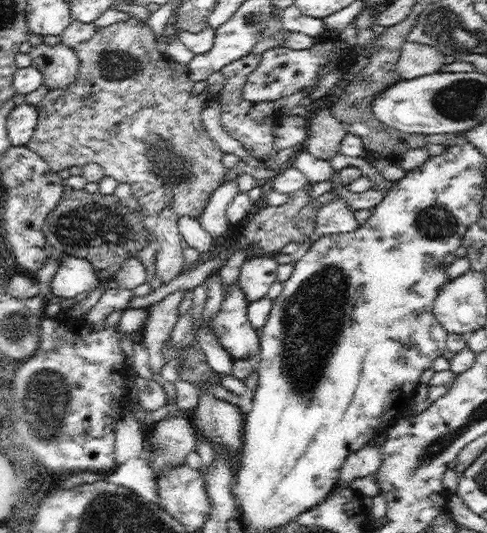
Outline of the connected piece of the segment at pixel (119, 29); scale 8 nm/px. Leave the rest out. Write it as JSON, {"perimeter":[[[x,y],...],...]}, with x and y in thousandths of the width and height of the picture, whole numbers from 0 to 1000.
{"perimeter":[[[259,30],[251,41],[197,53],[189,71],[152,86],[160,109],[152,150],[136,165],[99,169],[74,195],[78,229],[53,278],[78,289],[107,323],[144,311],[168,315],[177,308],[209,311],[218,330],[271,353],[271,371],[283,375],[304,409],[324,405],[345,383],[353,383],[366,409],[407,409],[435,360],[460,345],[456,334],[468,323],[452,308],[460,289],[427,263],[411,233],[411,206],[427,184],[419,176],[390,180],[394,154],[386,150],[386,124],[370,124],[345,105],[324,101],[320,79],[312,79],[312,56],[287,45],[283,34]]]}

